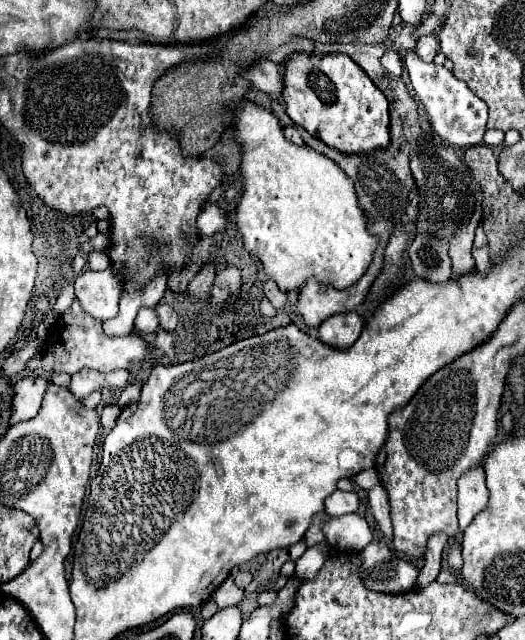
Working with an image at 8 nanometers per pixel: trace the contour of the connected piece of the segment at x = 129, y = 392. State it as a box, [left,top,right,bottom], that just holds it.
[118,382,140,408]

